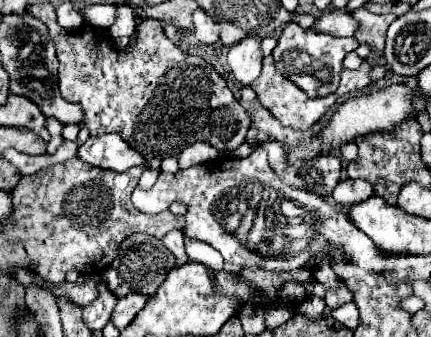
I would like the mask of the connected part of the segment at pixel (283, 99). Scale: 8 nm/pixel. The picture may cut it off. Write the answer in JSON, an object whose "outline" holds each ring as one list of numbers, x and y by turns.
{"outline":[[264,57,260,77,250,85,260,103,282,123,294,129,310,129,332,105,312,105,312,99,302,93,292,81,276,73,272,57]]}

